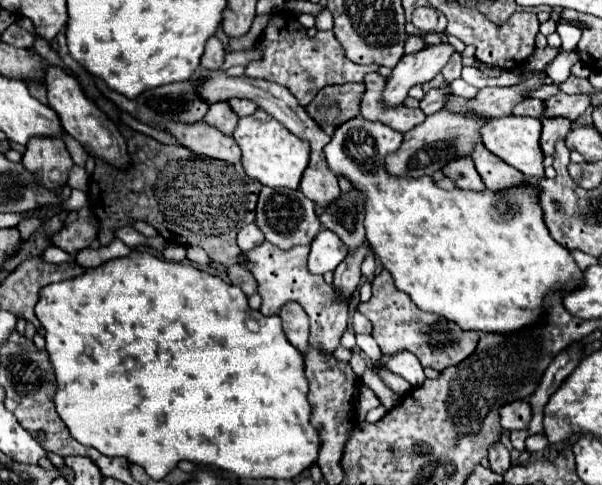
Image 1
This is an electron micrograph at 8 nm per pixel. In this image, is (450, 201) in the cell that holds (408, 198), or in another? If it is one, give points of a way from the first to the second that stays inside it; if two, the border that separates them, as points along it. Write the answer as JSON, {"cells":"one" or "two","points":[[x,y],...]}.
{"cells":"one","points":[[411,210],[437,216]]}

